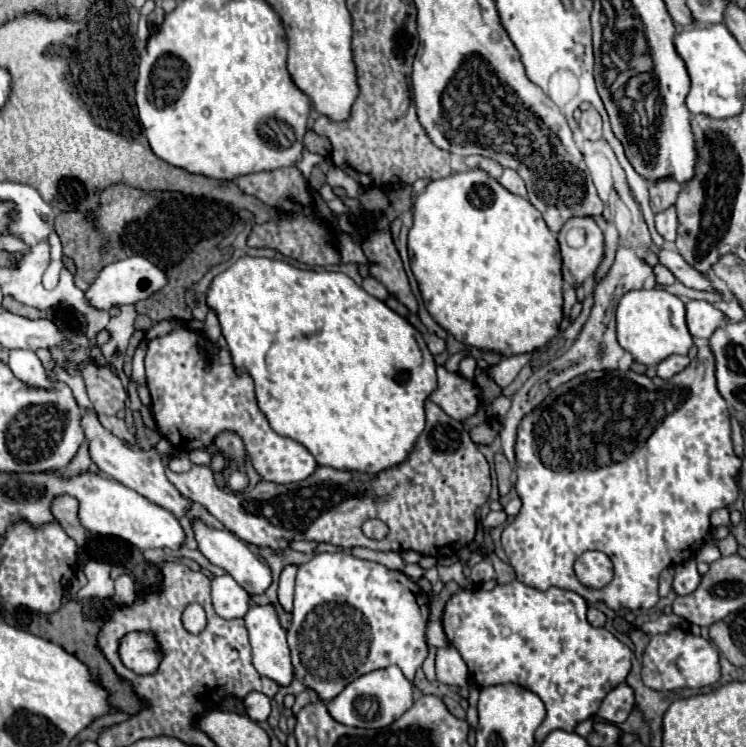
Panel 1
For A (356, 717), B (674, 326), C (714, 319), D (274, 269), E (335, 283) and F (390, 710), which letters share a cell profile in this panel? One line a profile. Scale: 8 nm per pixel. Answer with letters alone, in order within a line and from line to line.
A F
B
C
D E

